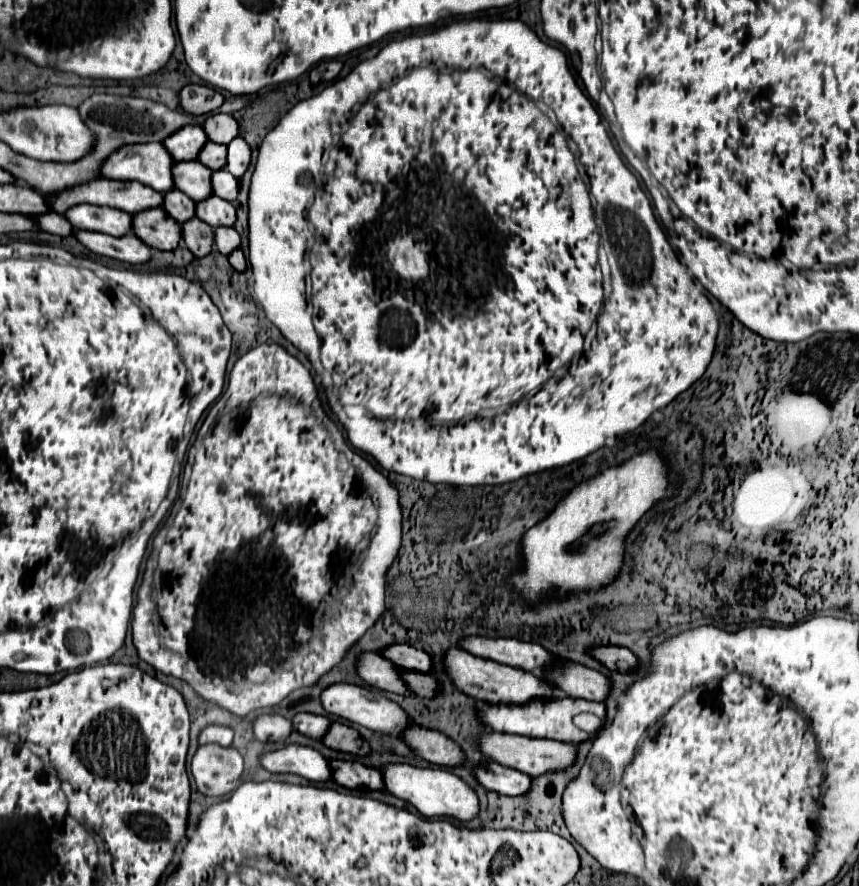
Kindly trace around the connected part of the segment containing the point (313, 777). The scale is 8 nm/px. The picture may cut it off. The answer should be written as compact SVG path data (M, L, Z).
M288 745L280 751L262 755L262 765L270 773L294 773L314 783L332 781L330 763L312 747Z

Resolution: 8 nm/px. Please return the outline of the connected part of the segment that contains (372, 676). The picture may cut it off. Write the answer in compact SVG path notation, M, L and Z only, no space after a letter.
M364 653L358 661L358 675L376 689L398 693L404 697L414 697L410 687L400 677L400 669L392 661L384 661L382 655Z

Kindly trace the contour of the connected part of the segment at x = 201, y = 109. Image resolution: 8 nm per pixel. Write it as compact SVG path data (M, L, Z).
M186 85L180 91L180 105L190 115L204 115L220 109L224 97L218 89L206 85Z

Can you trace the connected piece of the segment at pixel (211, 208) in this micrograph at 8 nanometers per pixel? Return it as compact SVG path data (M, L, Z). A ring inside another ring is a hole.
M212 195L196 205L196 217L208 223L210 227L234 227L236 207L230 201Z

